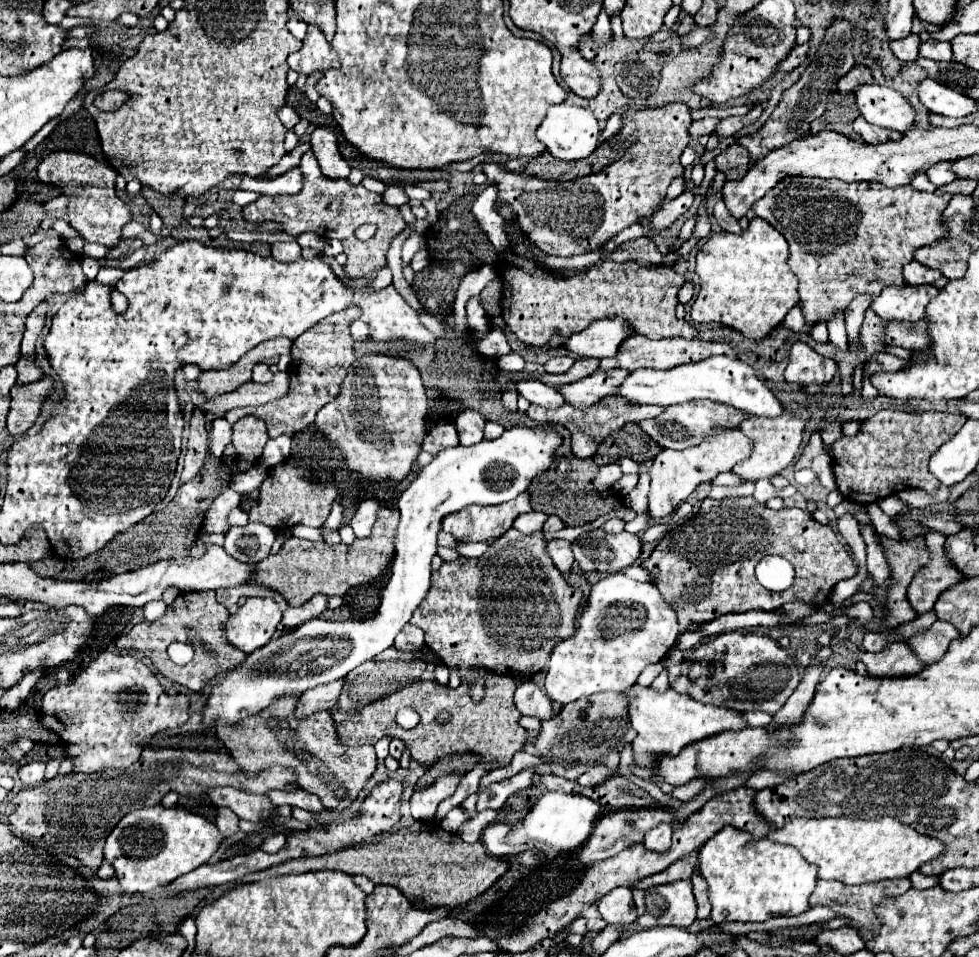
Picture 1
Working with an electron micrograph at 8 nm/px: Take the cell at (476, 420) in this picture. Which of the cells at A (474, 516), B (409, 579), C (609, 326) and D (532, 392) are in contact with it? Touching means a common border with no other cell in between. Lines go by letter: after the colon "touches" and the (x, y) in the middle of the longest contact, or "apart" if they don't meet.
A: apart
B: touches (470, 445)
C: apart
D: apart

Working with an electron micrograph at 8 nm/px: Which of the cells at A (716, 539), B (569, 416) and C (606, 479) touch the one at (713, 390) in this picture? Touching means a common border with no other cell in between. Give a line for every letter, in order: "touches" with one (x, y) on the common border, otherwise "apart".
A: apart
B: touches (637, 403)
C: apart

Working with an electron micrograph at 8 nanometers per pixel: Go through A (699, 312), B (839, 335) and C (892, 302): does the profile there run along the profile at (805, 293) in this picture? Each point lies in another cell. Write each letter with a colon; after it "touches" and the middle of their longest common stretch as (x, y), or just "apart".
A: touches (788, 252)
B: touches (835, 311)
C: touches (887, 286)

